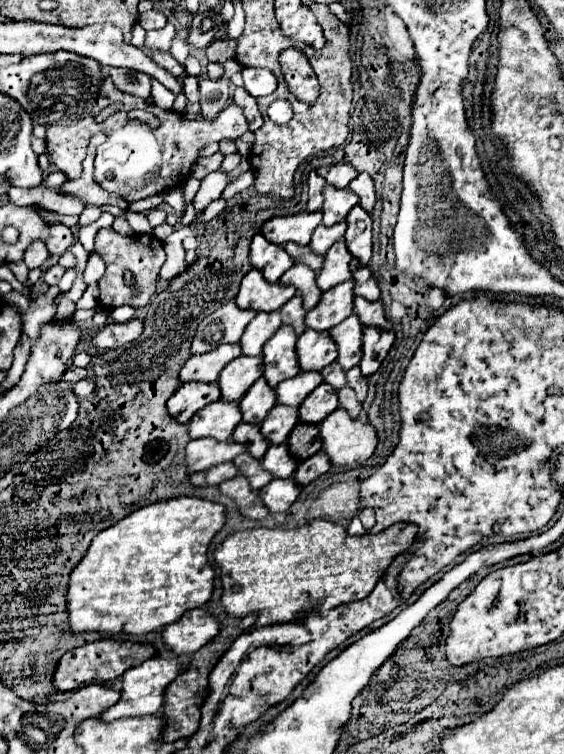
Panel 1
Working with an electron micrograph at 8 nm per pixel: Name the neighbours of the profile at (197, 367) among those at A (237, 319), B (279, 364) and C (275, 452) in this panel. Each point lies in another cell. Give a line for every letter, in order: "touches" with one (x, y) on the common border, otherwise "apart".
A: touches (214, 348)
B: apart
C: apart

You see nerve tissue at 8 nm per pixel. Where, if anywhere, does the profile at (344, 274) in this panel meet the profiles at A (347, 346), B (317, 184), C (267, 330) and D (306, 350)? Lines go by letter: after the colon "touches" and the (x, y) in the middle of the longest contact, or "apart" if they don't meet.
A: apart
B: apart
C: apart
D: apart

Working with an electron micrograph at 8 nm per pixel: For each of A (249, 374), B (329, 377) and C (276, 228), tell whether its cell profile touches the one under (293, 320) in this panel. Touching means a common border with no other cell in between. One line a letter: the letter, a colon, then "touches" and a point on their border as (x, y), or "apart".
A: apart
B: apart
C: apart

